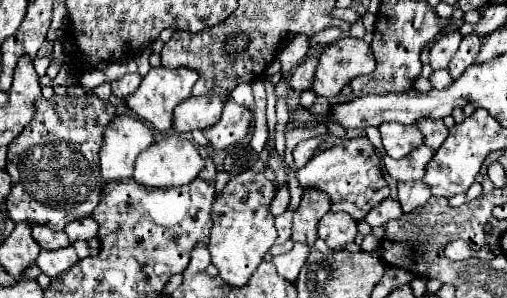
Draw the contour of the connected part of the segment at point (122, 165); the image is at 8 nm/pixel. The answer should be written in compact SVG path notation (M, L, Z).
M116 116L112 126L108 126L108 130L104 134L104 146L100 150L100 176L102 176L102 180L112 182L112 180L130 178L138 154L144 152L152 142L154 142L154 136L152 136L152 130L148 124L144 124L142 120L138 120L134 116Z

